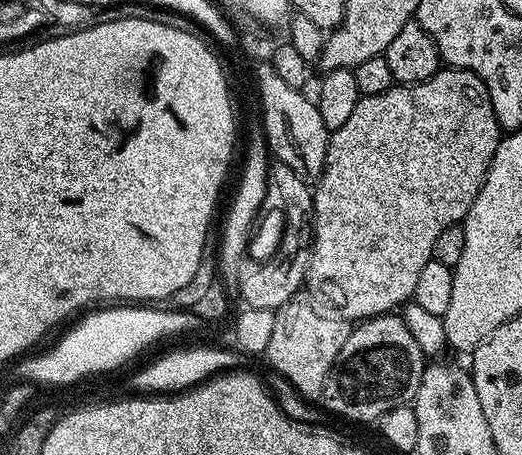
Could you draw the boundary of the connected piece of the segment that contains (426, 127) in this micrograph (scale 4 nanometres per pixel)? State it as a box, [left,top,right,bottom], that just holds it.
[312,68,500,319]

